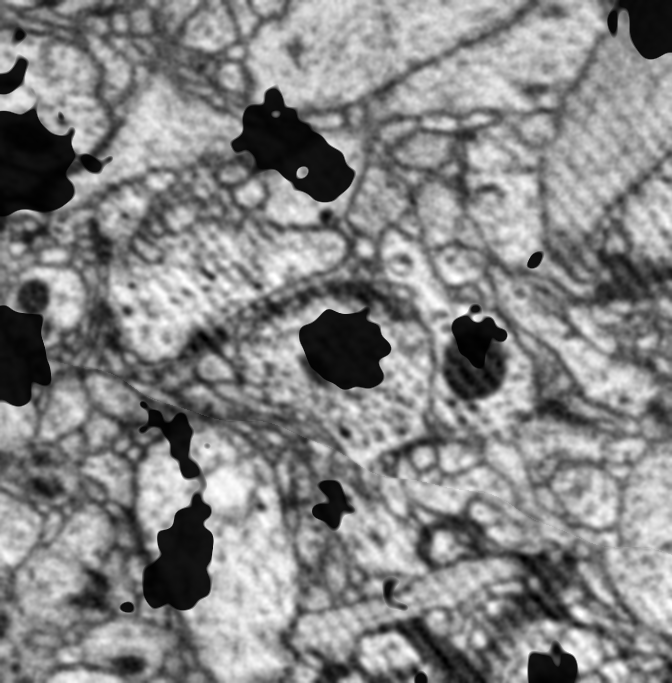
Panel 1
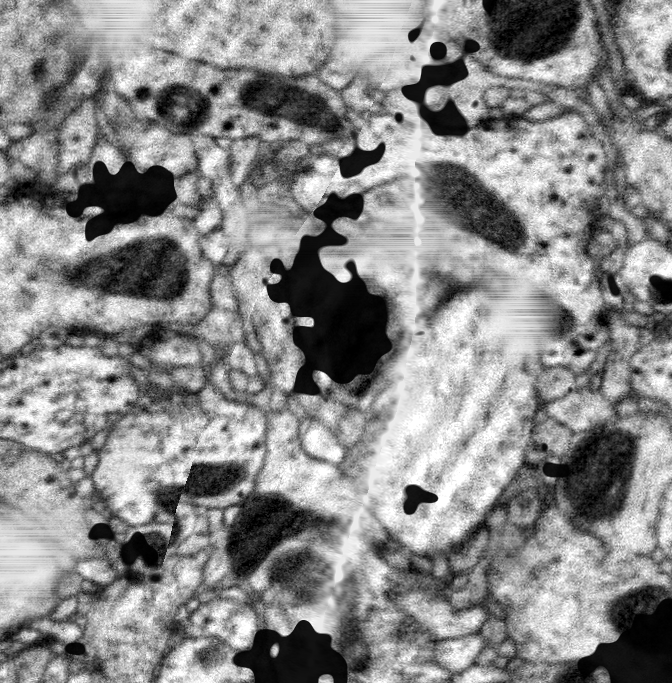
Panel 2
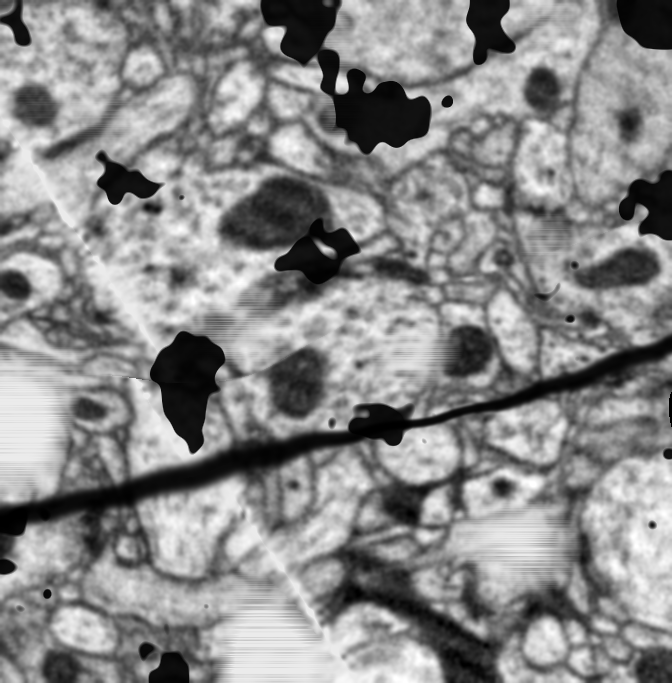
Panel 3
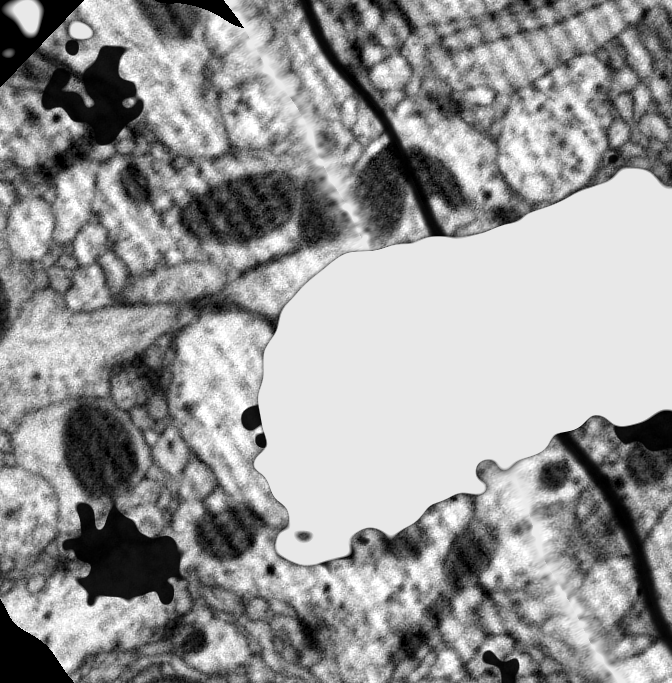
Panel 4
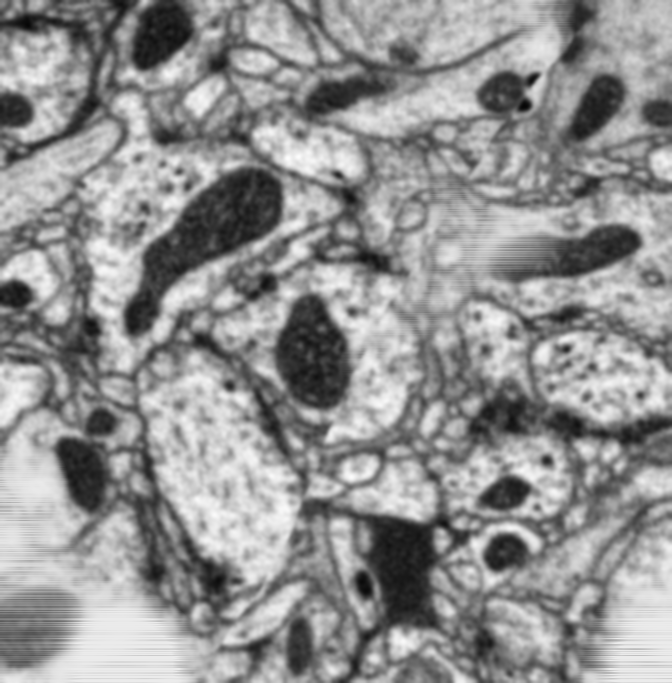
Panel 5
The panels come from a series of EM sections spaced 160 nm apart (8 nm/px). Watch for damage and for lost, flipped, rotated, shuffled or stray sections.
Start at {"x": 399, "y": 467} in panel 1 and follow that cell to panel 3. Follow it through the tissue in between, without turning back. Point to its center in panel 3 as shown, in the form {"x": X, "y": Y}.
{"x": 342, "y": 481}

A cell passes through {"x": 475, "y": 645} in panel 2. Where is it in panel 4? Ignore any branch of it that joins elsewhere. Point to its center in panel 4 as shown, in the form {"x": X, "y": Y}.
{"x": 90, "y": 244}

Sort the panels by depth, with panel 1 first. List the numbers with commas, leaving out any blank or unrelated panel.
1, 3, 5, 2, 4

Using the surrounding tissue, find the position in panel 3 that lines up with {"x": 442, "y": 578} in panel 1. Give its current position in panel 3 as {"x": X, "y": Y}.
{"x": 434, "y": 548}

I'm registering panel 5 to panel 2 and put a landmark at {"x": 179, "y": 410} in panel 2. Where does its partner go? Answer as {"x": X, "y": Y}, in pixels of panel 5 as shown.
{"x": 496, "y": 404}

